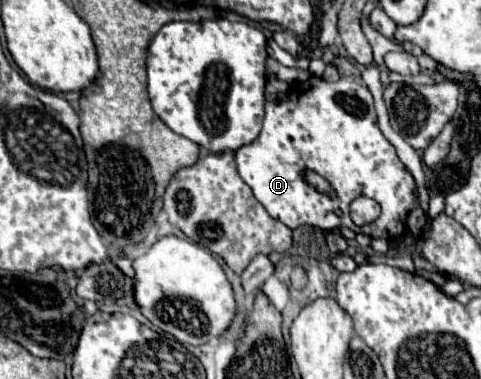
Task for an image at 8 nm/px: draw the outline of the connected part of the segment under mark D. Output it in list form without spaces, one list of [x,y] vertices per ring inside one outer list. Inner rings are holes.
[[[311,76],[293,86],[287,98],[267,102],[259,136],[251,144],[241,146],[235,152],[235,160],[239,176],[251,186],[269,216],[291,230],[303,224],[321,230],[345,226],[353,232],[385,240],[399,238],[407,230],[407,214],[415,204],[415,180],[399,160],[391,142],[381,134],[371,92],[349,76],[337,82]],[[305,170],[323,176],[335,190],[335,196],[313,188],[303,178]],[[359,196],[379,202],[381,216],[377,222],[357,226],[349,218],[349,204]],[[337,210],[343,216],[337,216]]]

